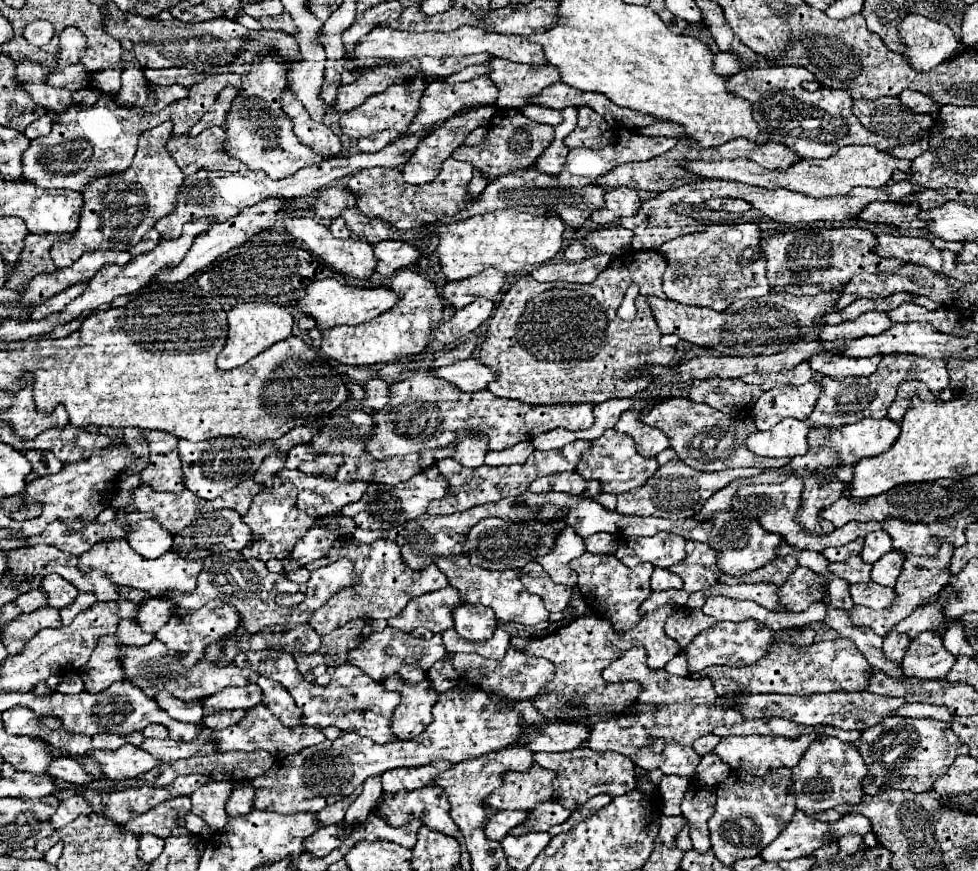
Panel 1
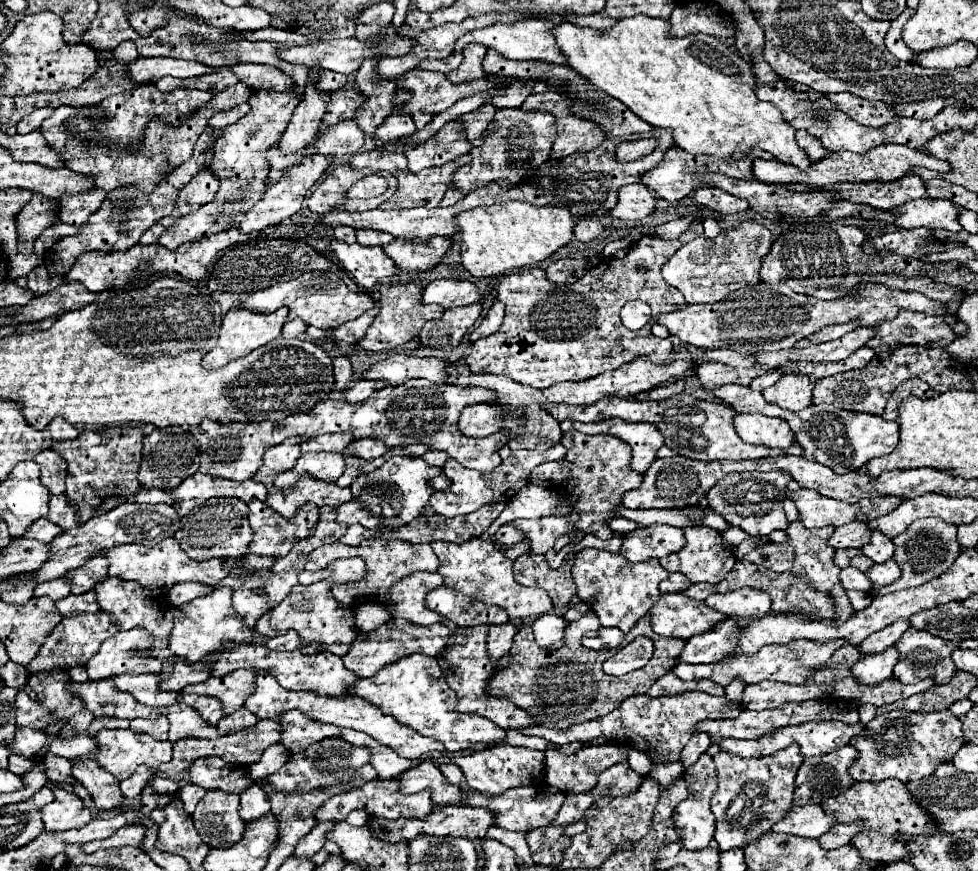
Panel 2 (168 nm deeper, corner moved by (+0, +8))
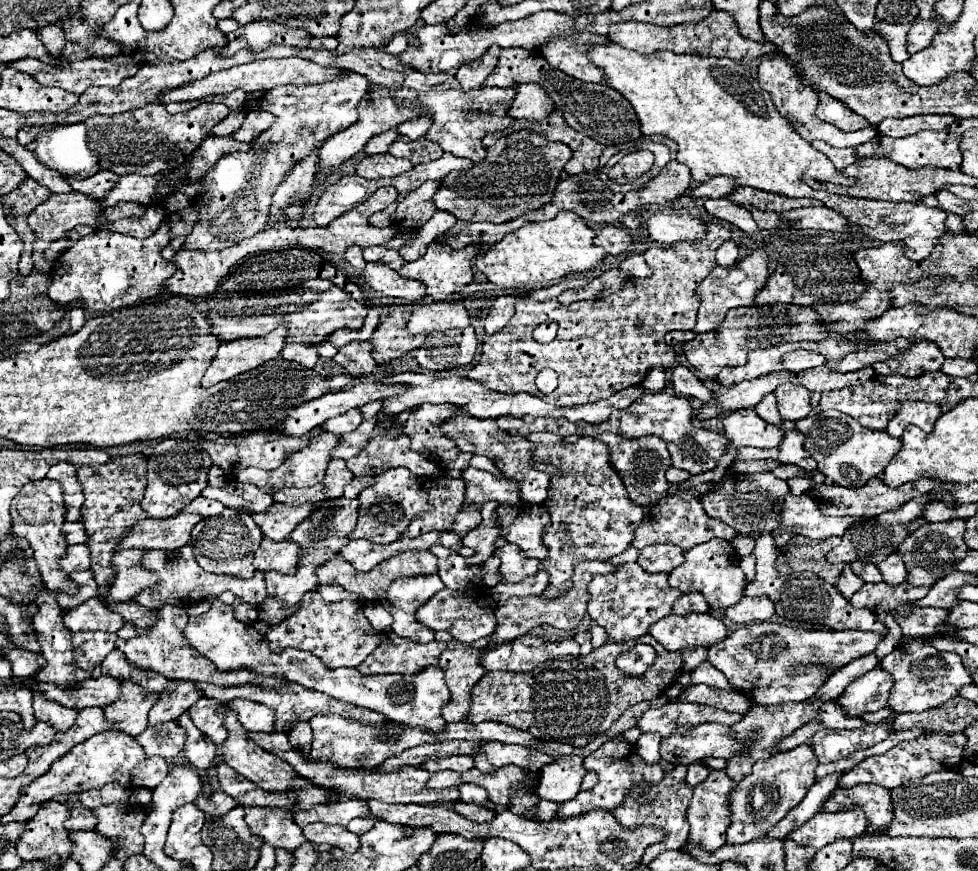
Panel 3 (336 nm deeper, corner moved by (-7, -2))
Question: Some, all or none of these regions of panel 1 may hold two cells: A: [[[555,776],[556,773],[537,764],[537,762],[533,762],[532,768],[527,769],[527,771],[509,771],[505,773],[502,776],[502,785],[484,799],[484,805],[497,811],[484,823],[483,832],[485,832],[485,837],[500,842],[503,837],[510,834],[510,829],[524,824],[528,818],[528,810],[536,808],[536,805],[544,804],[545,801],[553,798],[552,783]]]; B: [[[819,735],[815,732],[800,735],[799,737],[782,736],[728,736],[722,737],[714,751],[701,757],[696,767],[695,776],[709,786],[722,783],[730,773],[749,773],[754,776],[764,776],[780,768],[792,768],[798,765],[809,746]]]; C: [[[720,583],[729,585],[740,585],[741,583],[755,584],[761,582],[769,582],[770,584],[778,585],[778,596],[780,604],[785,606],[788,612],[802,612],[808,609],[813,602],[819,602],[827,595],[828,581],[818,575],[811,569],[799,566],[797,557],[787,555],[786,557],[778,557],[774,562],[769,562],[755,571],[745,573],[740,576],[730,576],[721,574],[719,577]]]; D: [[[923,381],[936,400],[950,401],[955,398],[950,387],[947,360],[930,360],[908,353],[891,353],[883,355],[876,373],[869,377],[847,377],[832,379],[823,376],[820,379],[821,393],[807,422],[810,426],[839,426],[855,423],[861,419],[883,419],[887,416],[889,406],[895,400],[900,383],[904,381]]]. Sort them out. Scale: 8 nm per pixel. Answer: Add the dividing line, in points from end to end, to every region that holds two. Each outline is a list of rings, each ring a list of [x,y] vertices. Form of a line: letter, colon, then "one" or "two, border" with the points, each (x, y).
A: two, border (497, 811), (502, 809), (524, 809), (526, 811)
B: two, border (711, 752), (714, 752), (732, 771)
C: two, border (799, 566), (788, 576), (778, 587)
D: one

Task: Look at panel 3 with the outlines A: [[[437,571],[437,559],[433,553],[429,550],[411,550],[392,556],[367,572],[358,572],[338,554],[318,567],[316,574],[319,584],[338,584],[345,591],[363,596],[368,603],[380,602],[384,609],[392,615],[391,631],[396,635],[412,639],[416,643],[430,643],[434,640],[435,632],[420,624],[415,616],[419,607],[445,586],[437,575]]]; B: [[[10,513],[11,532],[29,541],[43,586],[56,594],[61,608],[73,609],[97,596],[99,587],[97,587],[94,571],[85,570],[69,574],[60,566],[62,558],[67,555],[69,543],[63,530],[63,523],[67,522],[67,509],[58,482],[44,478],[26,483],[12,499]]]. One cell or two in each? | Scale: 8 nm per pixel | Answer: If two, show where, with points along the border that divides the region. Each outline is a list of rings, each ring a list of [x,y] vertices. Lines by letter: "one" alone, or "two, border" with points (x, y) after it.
A: two, border (436, 574), (398, 577), (387, 587), (387, 591), (380, 602)
B: two, border (71, 574), (70, 578), (78, 588), (76, 593), (70, 596), (64, 593), (56, 594)

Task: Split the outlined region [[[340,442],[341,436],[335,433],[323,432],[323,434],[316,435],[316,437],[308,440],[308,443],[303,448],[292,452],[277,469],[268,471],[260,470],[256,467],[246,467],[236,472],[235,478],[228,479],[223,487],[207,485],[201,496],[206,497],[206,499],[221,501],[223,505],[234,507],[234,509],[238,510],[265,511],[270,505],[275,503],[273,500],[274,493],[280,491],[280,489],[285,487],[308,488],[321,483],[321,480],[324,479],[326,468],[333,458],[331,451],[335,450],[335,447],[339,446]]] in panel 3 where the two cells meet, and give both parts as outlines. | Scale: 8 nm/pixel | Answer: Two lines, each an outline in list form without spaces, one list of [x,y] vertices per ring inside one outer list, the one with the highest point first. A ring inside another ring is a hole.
[[[323,432],[323,434],[316,435],[316,437],[308,440],[308,443],[303,448],[292,452],[290,456],[282,461],[282,464],[277,469],[268,471],[260,470],[256,467],[246,467],[236,472],[235,478],[241,483],[256,485],[258,489],[264,491],[264,493],[268,493],[270,496],[274,496],[274,493],[285,487],[313,487],[324,479],[326,468],[333,458],[331,451],[335,450],[335,447],[339,446],[340,442],[341,436],[335,433]]]
[[[236,478],[228,479],[223,487],[207,485],[201,496],[221,501],[227,507],[238,510],[249,509],[253,512],[265,511],[275,503],[273,496],[264,493],[256,485],[241,483]]]

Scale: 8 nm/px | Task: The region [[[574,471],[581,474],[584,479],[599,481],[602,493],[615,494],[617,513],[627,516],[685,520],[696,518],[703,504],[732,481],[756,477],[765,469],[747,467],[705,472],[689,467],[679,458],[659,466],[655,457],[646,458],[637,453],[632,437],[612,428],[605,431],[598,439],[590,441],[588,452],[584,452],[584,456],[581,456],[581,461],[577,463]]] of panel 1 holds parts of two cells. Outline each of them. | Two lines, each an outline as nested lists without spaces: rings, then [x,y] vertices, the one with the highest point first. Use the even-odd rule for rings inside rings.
[[[612,428],[598,439],[590,441],[588,452],[584,452],[584,456],[581,456],[581,461],[577,463],[574,471],[581,474],[584,479],[599,481],[602,493],[616,496],[645,485],[658,467],[655,457],[646,458],[637,453],[632,437]]]
[[[675,458],[657,468],[647,483],[637,489],[630,489],[617,496],[616,511],[627,516],[658,517],[671,520],[696,518],[703,504],[714,493],[739,478],[751,478],[761,475],[765,469],[760,468],[730,468],[723,471],[705,472],[689,467],[681,459]]]

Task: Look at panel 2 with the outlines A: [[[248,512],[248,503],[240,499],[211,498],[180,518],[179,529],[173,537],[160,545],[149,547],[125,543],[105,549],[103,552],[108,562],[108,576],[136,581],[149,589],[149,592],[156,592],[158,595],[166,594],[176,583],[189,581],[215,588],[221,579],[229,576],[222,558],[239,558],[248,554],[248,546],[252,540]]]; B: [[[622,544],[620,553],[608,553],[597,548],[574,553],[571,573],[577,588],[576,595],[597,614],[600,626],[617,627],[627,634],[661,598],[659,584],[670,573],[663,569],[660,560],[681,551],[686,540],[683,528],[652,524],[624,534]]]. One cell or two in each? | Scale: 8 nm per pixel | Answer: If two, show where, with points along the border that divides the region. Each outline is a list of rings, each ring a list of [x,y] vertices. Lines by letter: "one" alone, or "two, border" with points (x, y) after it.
A: two, border (174, 537), (178, 545), (196, 560), (212, 557), (221, 558)
B: two, border (619, 554), (633, 562), (652, 557), (659, 560)

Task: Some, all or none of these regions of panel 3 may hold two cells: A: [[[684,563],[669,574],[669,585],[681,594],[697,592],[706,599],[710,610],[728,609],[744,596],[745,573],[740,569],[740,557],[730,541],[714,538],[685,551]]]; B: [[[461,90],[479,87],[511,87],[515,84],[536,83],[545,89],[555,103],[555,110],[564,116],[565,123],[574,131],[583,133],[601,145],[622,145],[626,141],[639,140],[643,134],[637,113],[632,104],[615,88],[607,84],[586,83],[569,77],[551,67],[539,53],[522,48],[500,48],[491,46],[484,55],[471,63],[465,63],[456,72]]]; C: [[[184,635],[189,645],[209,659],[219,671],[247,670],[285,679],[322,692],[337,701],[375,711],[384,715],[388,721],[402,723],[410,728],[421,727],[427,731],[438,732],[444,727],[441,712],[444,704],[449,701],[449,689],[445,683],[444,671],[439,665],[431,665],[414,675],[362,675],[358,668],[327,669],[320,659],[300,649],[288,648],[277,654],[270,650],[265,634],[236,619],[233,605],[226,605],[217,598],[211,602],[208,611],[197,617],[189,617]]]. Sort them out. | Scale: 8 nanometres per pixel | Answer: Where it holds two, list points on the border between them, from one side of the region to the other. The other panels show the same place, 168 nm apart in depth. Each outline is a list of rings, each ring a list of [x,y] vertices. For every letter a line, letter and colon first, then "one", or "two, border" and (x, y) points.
A: one
B: two, border (502, 48), (495, 66), (484, 79), (483, 85)
C: one

